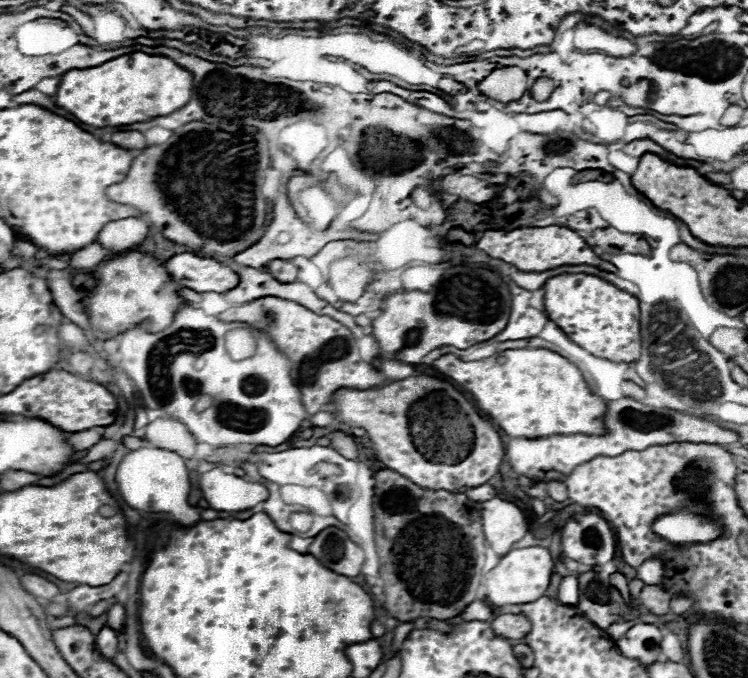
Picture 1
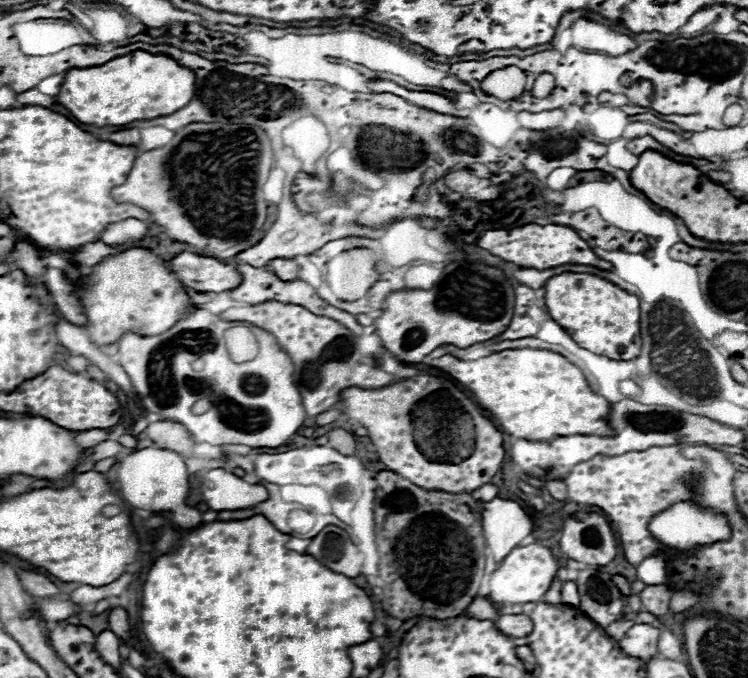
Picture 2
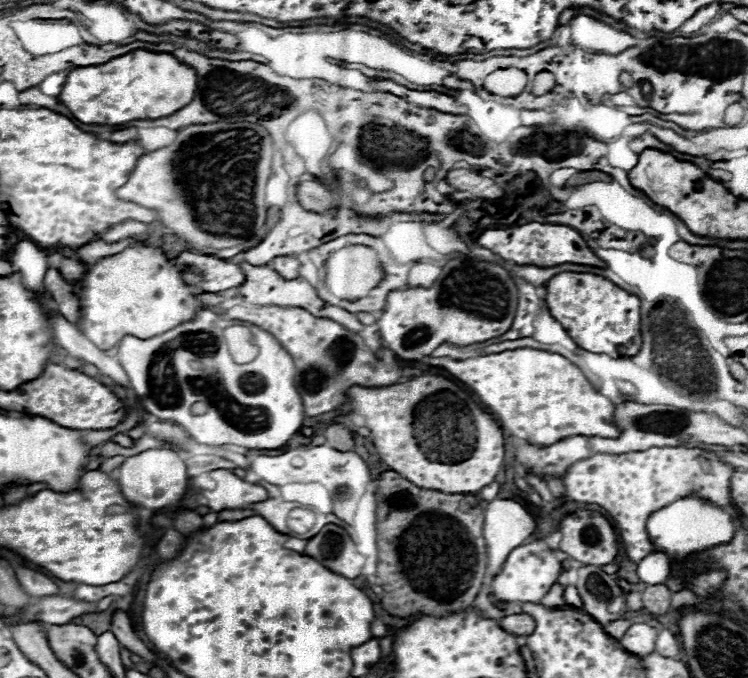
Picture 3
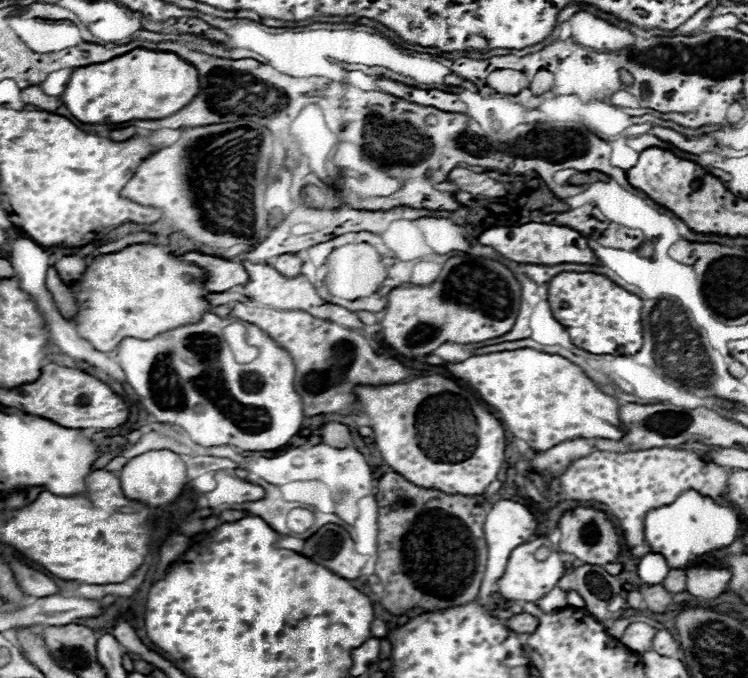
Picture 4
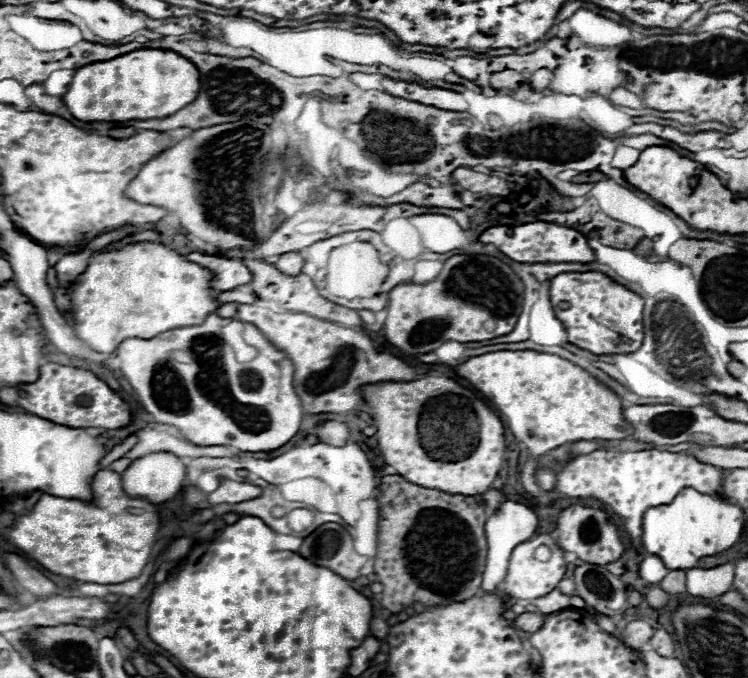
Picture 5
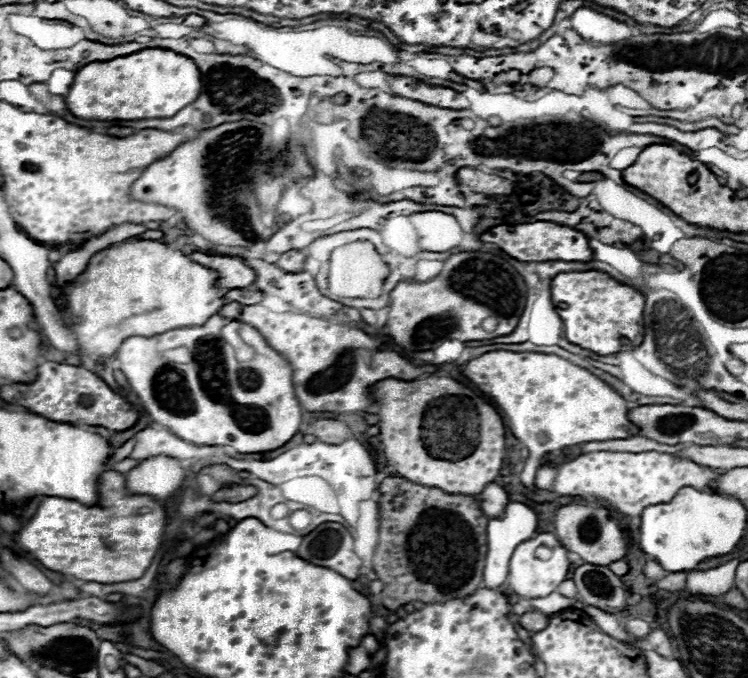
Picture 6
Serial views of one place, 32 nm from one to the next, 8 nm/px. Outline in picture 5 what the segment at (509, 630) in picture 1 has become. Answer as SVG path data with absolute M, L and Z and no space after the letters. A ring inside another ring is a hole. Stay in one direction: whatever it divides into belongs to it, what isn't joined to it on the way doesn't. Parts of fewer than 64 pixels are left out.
M524 612L520 616L516 616L512 620L512 628L518 632L536 632L542 626L542 616L540 614L532 614L532 612Z

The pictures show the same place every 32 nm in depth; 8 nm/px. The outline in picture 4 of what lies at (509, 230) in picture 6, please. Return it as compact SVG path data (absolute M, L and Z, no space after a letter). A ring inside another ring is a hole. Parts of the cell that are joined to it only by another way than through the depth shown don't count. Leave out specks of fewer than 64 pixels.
M528 222L522 226L510 226L510 228L490 228L480 234L478 242L482 246L492 246L498 254L518 264L540 264L540 266L554 266L554 264L564 264L564 262L600 264L596 254L586 244L586 238L568 226Z

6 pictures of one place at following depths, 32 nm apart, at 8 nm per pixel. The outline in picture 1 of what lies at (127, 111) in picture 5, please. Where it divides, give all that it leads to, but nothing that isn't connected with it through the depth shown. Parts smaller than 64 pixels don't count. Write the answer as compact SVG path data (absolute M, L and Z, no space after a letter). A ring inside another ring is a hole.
M144 52L126 54L108 60L100 66L84 70L68 70L54 96L56 106L74 114L80 122L94 128L128 126L134 122L168 116L174 110L186 106L192 96L192 74L180 68L166 56L150 56Z

